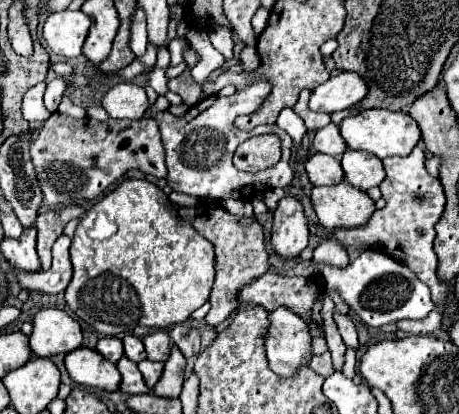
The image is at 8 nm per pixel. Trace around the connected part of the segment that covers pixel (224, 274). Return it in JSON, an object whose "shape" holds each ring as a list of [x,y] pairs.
{"shape":[[[198,202],[194,206],[178,206],[178,214],[188,220],[204,238],[208,238],[214,244],[216,254],[216,280],[210,294],[210,312],[206,314],[206,324],[218,326],[222,324],[238,306],[238,292],[250,284],[250,280],[256,280],[258,276],[268,272],[268,252],[264,248],[264,234],[262,226],[258,222],[242,228],[238,224],[238,216],[230,214],[222,204],[216,202]]]}

